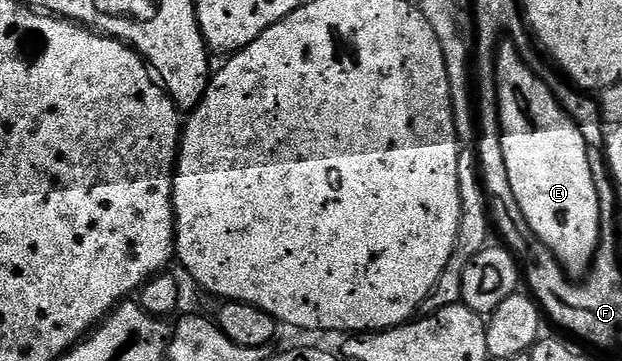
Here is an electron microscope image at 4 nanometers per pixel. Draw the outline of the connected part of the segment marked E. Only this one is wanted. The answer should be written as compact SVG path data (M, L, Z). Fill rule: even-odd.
M499 42L494 76L498 82L498 118L502 125L504 165L508 165L508 181L512 181L512 193L516 197L521 222L530 226L531 233L538 238L535 240L558 260L559 268L570 274L567 276L585 276L593 264L602 236L600 197L592 177L591 150L586 146L586 138L570 120L552 89L540 81L537 70L519 57L513 43Z

